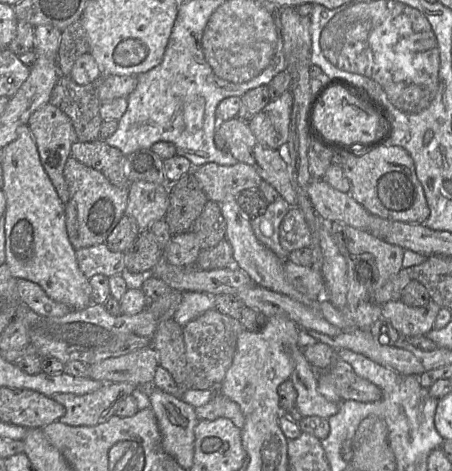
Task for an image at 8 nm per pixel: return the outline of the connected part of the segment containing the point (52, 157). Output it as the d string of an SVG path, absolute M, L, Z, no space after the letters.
M48 102L31 114L28 127L36 142L41 164L49 176L60 200L66 205L69 200L69 192L63 170L67 158L71 155L71 146L77 141L72 122L64 112Z

